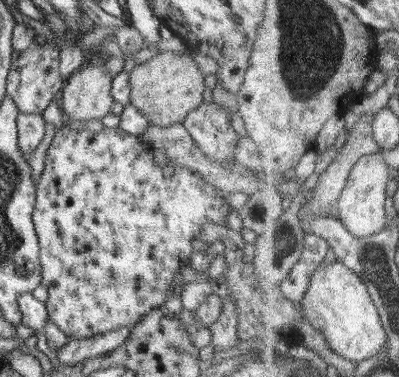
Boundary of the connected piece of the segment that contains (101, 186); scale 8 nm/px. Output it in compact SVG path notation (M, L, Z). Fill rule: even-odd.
M64 124L61 129L57 129L57 131L55 132L55 136L52 140L52 143L46 151L45 158L45 167L41 174L42 176L40 176L40 180L38 180L38 184L36 186L36 202L33 210L32 220L39 242L39 259L41 266L40 272L42 277L41 284L46 287L48 293L48 298L45 302L45 305L47 306L49 320L51 320L54 324L57 324L58 328L62 330L62 332L65 332L66 336L68 336L70 339L90 338L91 336L100 334L102 332L118 330L122 326L130 325L133 323L135 324L137 321L140 321L142 317L147 314L148 311L162 307L165 302L169 300L169 298L175 296L174 274L176 274L176 272L179 271L180 267L185 264L185 260L188 260L188 258L190 258L193 249L193 236L198 236L198 238L200 237L200 232L202 232L203 226L204 224L206 224L206 222L212 222L212 224L220 226L224 225L225 218L227 217L227 214L229 214L229 210L232 209L230 205L226 203L222 190L219 190L218 188L216 188L216 186L207 183L205 181L205 178L200 173L195 173L193 170L190 170L185 166L179 165L176 161L169 160L166 165L159 166L154 161L154 153L143 147L142 141L138 138L138 136L129 134L128 132L124 131L120 126L115 129L104 127L100 132L92 132L89 131L87 128L84 128L83 130L76 130L73 127L70 128L68 127L68 125Z

